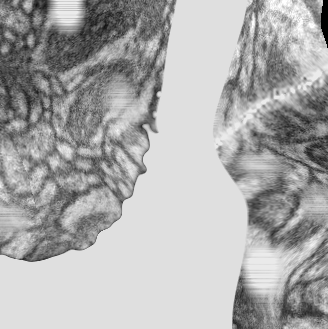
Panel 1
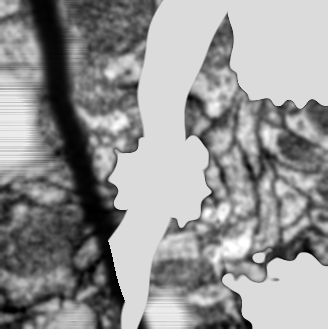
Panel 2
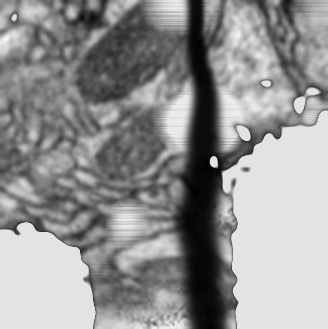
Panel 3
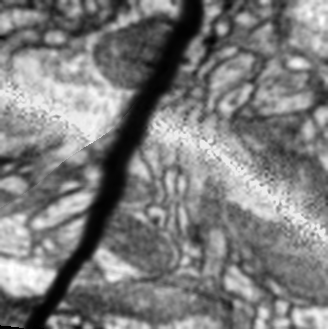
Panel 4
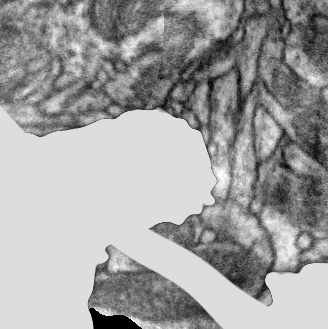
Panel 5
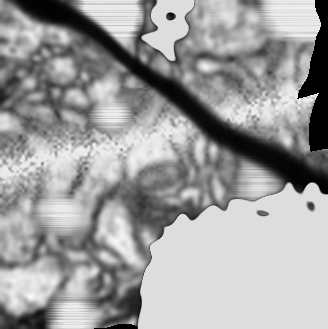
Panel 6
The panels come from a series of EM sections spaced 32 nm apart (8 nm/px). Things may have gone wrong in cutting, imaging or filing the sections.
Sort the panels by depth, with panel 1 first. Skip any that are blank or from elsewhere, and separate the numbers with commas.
1, 3, 2, 5, 6, 4

